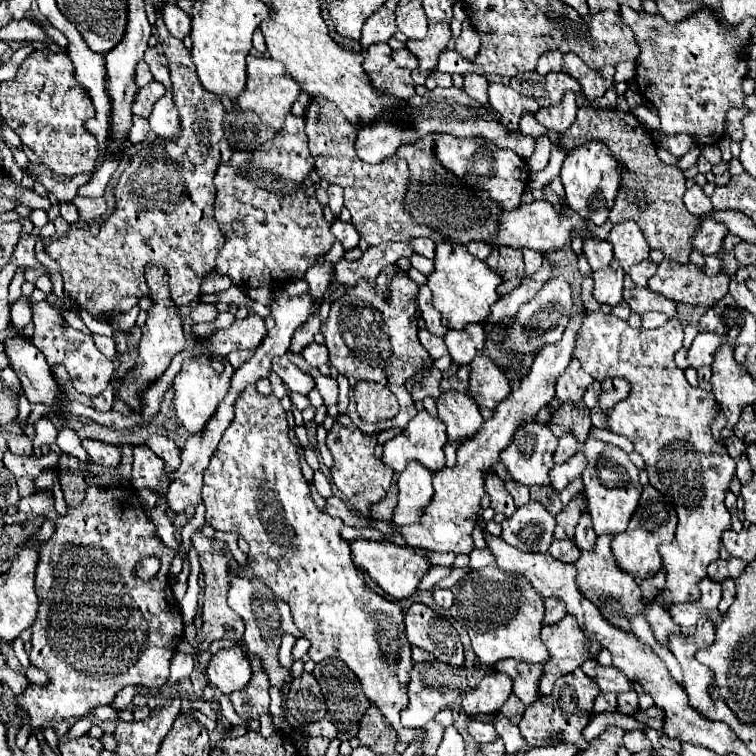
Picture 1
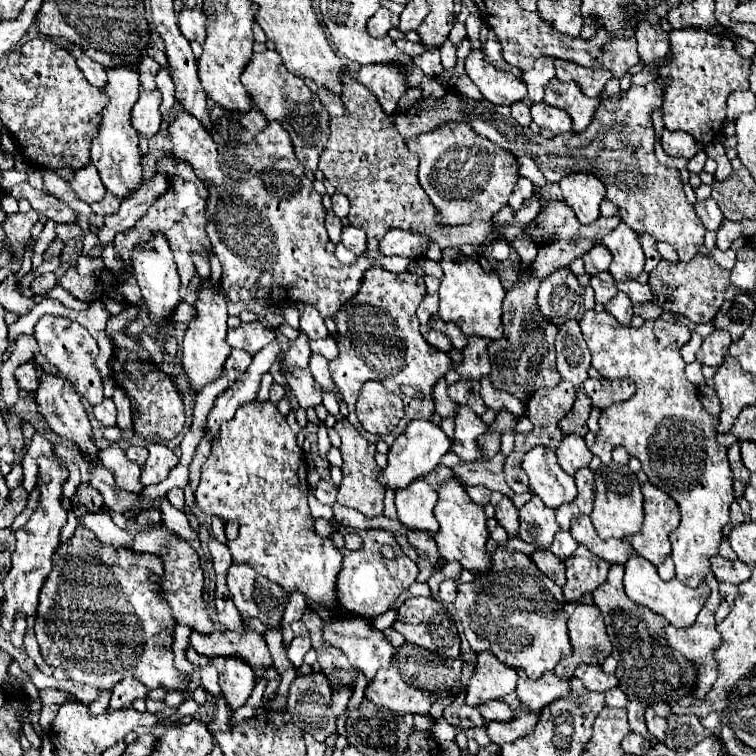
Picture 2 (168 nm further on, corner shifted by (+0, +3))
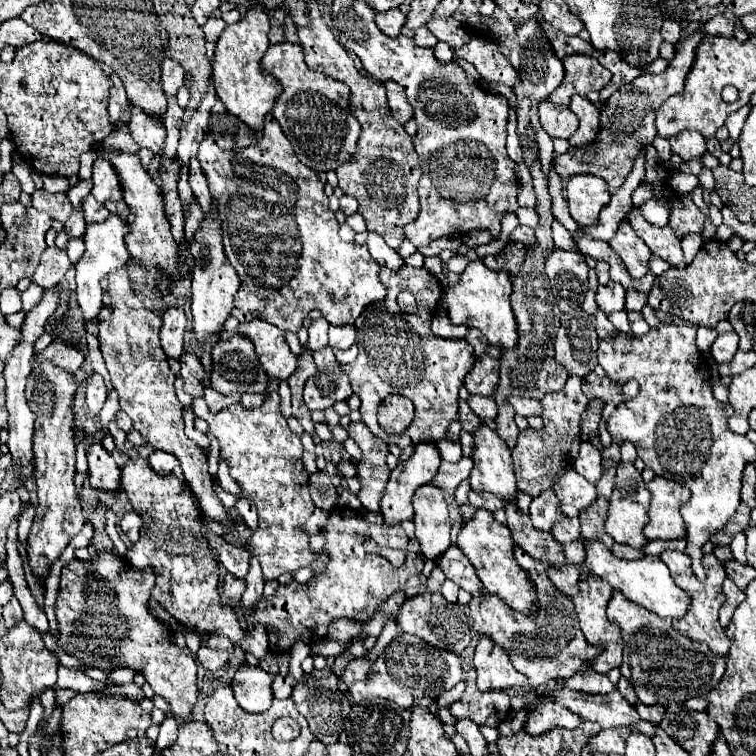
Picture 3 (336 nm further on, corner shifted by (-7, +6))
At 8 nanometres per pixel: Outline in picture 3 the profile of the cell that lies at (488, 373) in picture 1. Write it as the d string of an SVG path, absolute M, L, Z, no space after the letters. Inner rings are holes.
M511 397L509 399L509 403L513 405L513 409L515 409L515 413L519 413L519 415L525 415L525 417L529 417L529 415L541 415L541 401L537 401L537 399L527 399L527 397Z

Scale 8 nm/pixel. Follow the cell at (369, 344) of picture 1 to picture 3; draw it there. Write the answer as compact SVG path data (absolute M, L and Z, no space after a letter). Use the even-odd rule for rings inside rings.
M403 267L399 273L383 269L381 281L387 287L387 299L383 303L373 303L355 321L359 355L351 365L343 365L351 379L353 393L361 399L359 411L363 415L363 423L373 435L381 437L385 443L395 443L401 449L411 443L443 439L449 423L459 419L459 387L463 385L465 375L471 371L471 365L475 365L473 349L465 339L449 341L431 333L431 317L443 295L443 289L439 279L427 269ZM405 289L417 297L419 309L413 315L399 311L395 301L397 293ZM389 393L409 397L415 405L413 423L403 435L395 437L387 435L377 423L377 409Z

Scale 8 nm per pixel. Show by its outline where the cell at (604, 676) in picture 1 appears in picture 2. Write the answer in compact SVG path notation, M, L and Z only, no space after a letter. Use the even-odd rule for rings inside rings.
M580 664L574 672L574 676L578 676L584 686L592 692L606 692L610 688L616 688L618 686L618 680L614 674L606 674L600 666L596 664Z

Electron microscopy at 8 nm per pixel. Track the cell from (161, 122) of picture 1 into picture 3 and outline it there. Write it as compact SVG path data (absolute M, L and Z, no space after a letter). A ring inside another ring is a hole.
M273 115L265 117L265 135L261 141L237 153L221 151L207 135L199 145L199 163L207 177L215 201L213 205L219 209L223 221L225 253L241 279L241 287L235 295L237 309L243 313L257 311L257 319L265 319L283 331L297 333L313 309L319 309L331 325L346 325L355 321L367 305L385 299L387 293L379 281L381 265L369 255L367 245L341 241L341 225L327 205L323 183L313 169L297 159L291 141L283 135Z

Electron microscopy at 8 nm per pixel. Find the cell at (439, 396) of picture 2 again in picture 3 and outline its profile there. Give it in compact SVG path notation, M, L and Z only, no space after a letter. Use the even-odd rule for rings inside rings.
M459 401L459 421L467 433L475 433L475 429L481 425L481 419L475 417L467 401Z

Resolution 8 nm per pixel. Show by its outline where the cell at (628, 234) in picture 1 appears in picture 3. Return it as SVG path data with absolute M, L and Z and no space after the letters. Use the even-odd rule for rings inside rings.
M623 221L623 225L619 225L619 231L609 241L609 245L623 259L623 263L625 263L625 267L633 279L639 279L649 271L647 261L651 257L651 251L635 235L635 231L631 229L631 225L627 221Z

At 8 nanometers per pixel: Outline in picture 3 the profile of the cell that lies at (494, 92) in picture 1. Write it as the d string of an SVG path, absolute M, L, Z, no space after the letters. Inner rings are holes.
M473 37L469 43L463 47L455 49L457 59L465 59L471 63L479 75L487 81L493 83L505 83L509 87L519 83L517 71L511 67L511 63L499 53L499 47L495 41L485 39L485 37Z

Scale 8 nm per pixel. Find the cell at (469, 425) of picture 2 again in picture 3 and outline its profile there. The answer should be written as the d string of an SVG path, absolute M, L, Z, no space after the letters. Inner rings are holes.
M481 425L477 433L473 433L475 449L473 449L473 471L471 471L471 489L475 493L489 491L503 501L515 501L517 485L513 475L511 451L497 437L495 431Z

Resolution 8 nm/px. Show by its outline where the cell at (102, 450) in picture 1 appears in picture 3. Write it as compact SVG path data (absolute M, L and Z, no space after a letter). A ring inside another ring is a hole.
M131 459L123 467L121 487L127 493L135 513L139 513L143 519L161 521L161 525L143 525L139 541L127 551L127 561L133 565L133 569L153 569L155 587L151 597L183 627L199 633L221 633L229 637L233 645L243 647L243 651L253 653L257 659L267 657L267 631L261 625L255 627L255 631L243 631L235 609L229 603L223 603L219 597L219 565L203 533L203 513L195 503L191 487L185 481L181 483L173 473L167 477L157 475L145 459ZM171 523L179 527L169 527Z

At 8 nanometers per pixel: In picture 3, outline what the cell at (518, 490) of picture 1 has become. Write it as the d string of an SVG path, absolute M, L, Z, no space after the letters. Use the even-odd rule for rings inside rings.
M463 457L459 463L447 463L447 461L441 461L439 465L439 471L435 475L435 479L431 481L435 487L447 491L447 493L455 493L457 485L463 481L463 479L469 479L469 473L473 469L473 461Z

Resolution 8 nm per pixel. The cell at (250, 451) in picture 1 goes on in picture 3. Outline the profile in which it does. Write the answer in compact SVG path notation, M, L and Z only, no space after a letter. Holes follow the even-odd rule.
M269 393L265 403L257 409L245 409L237 403L219 413L211 413L201 397L193 401L193 411L209 423L207 433L219 441L221 457L229 463L231 477L257 505L259 527L255 529L247 551L259 557L263 577L277 579L279 575L295 573L305 565L311 565L315 573L323 571L329 557L311 553L309 535L301 531L305 519L315 511L315 505L309 495L309 475L303 471L301 463L303 445L279 413L279 393Z

